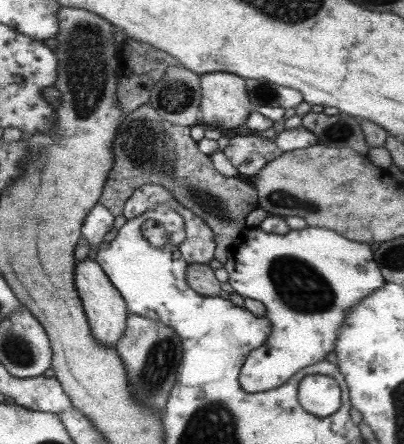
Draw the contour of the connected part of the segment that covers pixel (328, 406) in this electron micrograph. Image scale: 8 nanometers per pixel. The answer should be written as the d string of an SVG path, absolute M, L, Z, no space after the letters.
M307 375L297 385L296 399L306 413L317 418L334 416L340 405L340 388L330 376Z

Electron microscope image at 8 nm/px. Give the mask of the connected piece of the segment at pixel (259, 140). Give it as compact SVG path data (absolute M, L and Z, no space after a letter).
M236 135L228 140L221 152L238 174L253 176L266 162L277 158L282 150L267 138Z

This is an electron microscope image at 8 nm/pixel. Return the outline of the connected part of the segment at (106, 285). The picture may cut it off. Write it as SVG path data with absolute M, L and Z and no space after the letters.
M87 257L74 265L74 287L87 318L89 333L103 347L113 347L125 331L126 316L129 314L124 300L103 274L101 267Z

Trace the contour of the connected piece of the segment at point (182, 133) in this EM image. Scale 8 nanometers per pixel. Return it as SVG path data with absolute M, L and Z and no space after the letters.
M148 103L142 104L138 106L135 110L129 111L126 115L123 115L120 118L120 122L117 125L116 133L114 139L112 140L110 146L110 153L112 158L112 167L108 170L107 178L103 183L101 194L98 200L98 203L101 206L104 206L114 217L121 216L122 208L124 207L125 201L132 195L132 192L143 186L144 184L152 184L163 186L164 189L167 189L169 193L172 194L173 198L177 199L177 202L180 202L187 210L196 214L202 221L205 221L205 224L213 231L214 234L214 258L221 263L225 263L228 260L228 249L231 248L233 244L241 237L240 234L242 230L246 228L245 226L245 216L251 212L251 210L255 210L258 207L258 200L256 195L256 190L247 185L244 181L237 179L236 177L225 177L221 175L216 169L211 165L211 161L209 160L208 155L201 153L197 150L196 142L189 137L189 127L179 126L176 124L171 124L166 120L163 120L156 112L153 110L153 107Z

